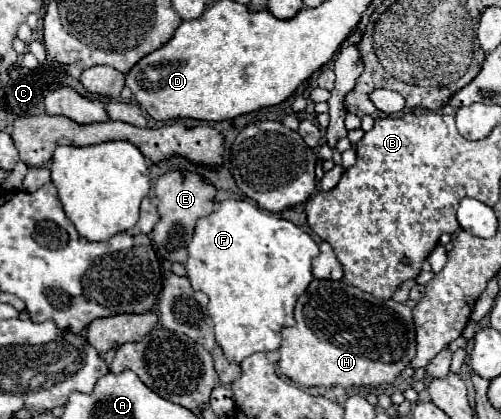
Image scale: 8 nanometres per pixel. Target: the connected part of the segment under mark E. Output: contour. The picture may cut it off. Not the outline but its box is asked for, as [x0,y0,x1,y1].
[152,168,216,264]

